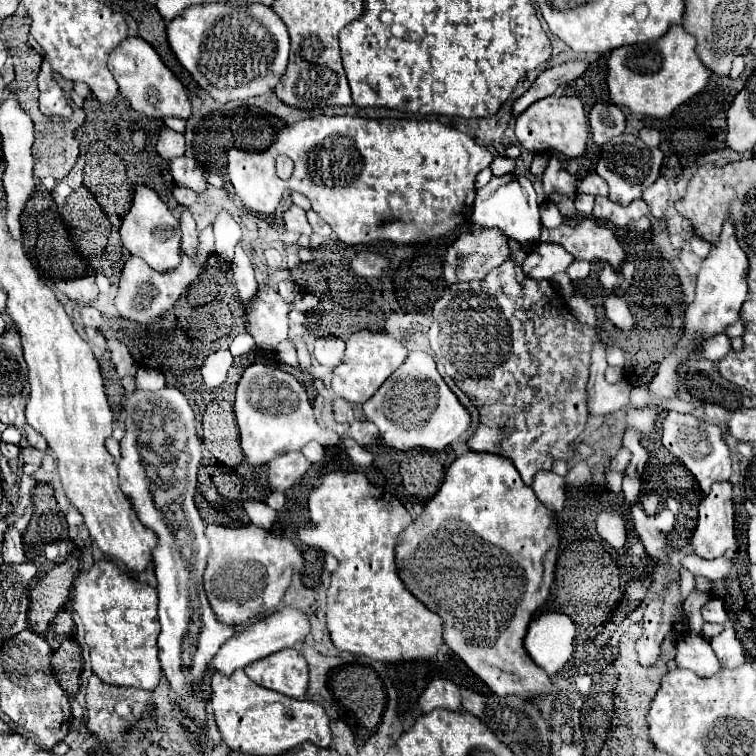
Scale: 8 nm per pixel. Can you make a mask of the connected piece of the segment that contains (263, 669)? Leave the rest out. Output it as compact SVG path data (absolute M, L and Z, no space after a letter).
M299 649L277 651L277 655L269 655L269 659L261 659L261 663L249 663L245 673L267 689L283 693L293 699L303 699L309 683L307 661Z

